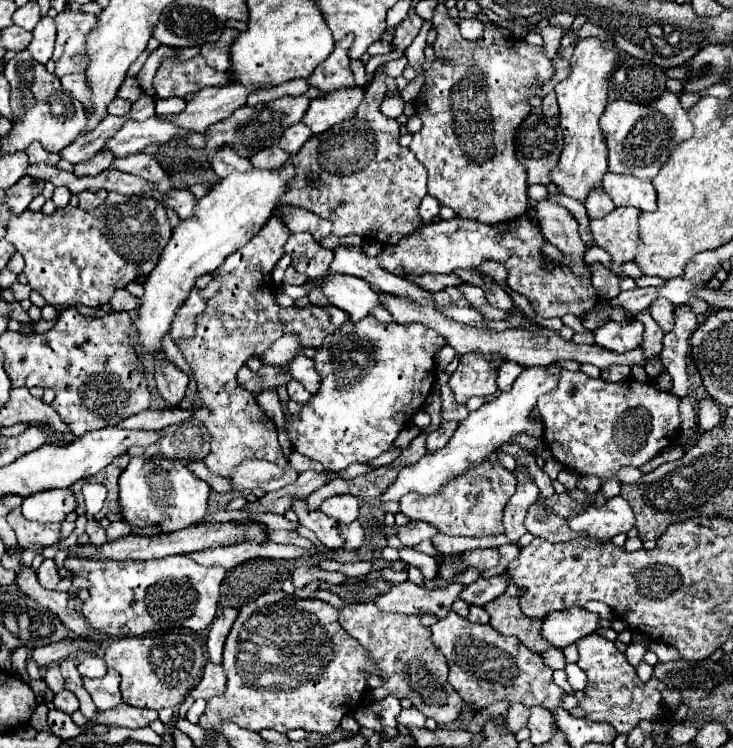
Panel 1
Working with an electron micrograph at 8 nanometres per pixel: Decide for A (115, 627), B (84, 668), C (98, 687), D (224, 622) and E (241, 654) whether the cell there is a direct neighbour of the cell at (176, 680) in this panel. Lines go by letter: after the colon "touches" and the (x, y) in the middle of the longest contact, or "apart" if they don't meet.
A: touches (132, 636)
B: touches (104, 660)
C: touches (119, 681)
D: touches (205, 651)
E: apart

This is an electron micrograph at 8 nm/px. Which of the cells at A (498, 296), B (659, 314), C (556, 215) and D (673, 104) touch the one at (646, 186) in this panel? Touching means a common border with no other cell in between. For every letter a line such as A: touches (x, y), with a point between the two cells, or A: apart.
A: apart
B: apart
C: apart
D: touches (630, 174)

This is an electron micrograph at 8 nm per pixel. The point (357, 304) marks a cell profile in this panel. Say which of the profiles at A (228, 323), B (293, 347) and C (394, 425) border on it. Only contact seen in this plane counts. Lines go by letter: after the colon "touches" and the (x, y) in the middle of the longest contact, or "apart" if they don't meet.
A: touches (342, 310)
B: apart
C: touches (360, 319)

